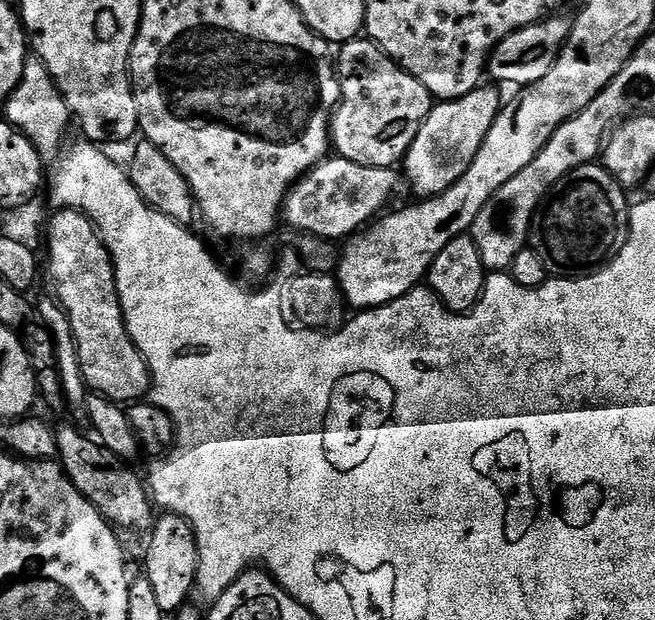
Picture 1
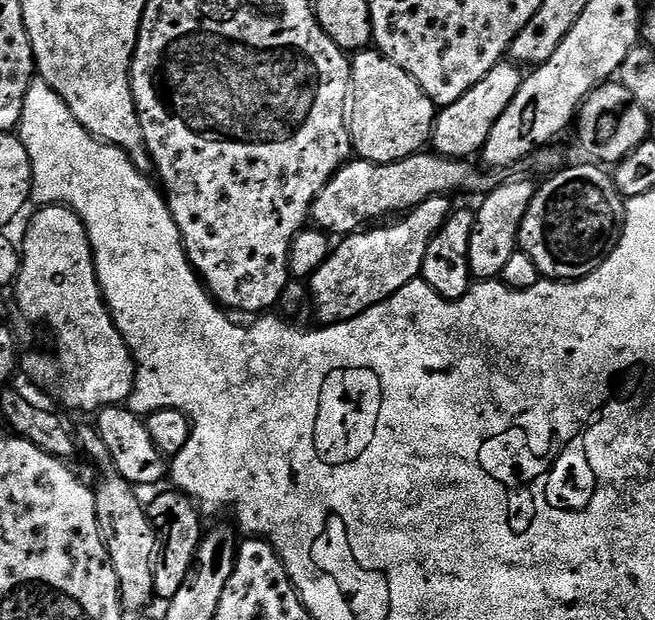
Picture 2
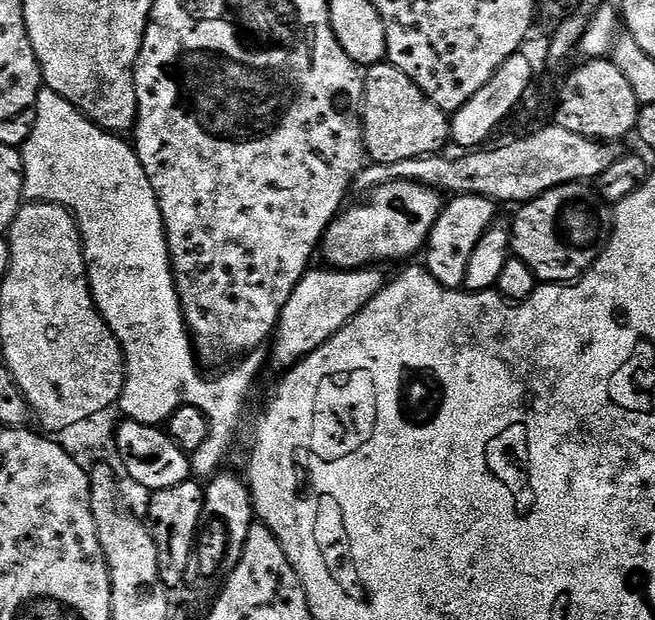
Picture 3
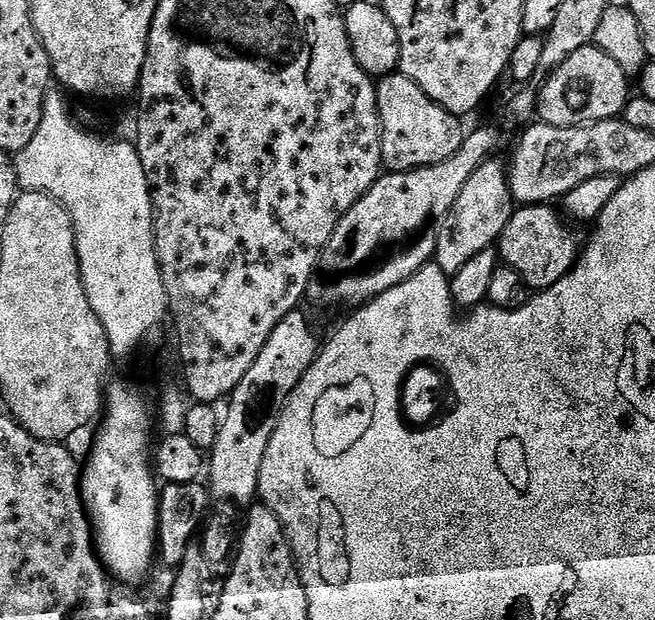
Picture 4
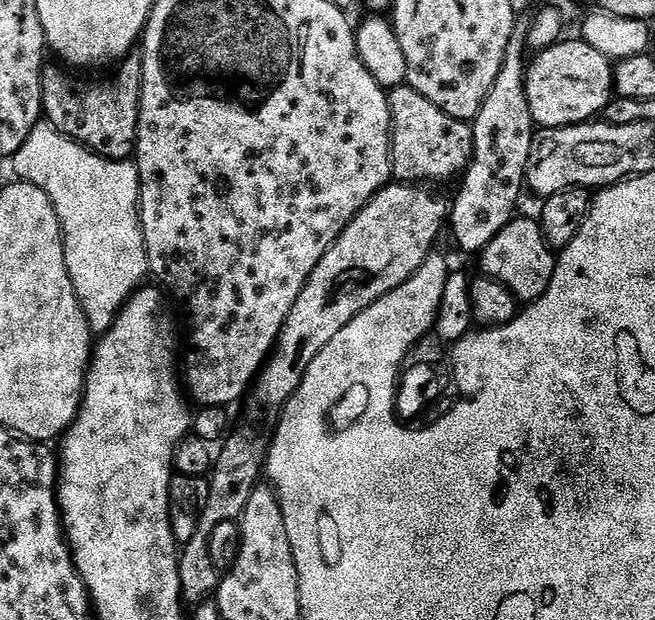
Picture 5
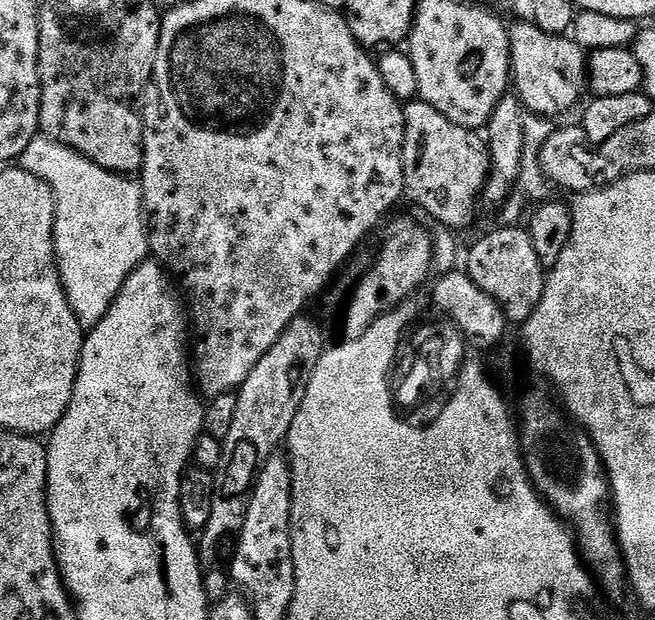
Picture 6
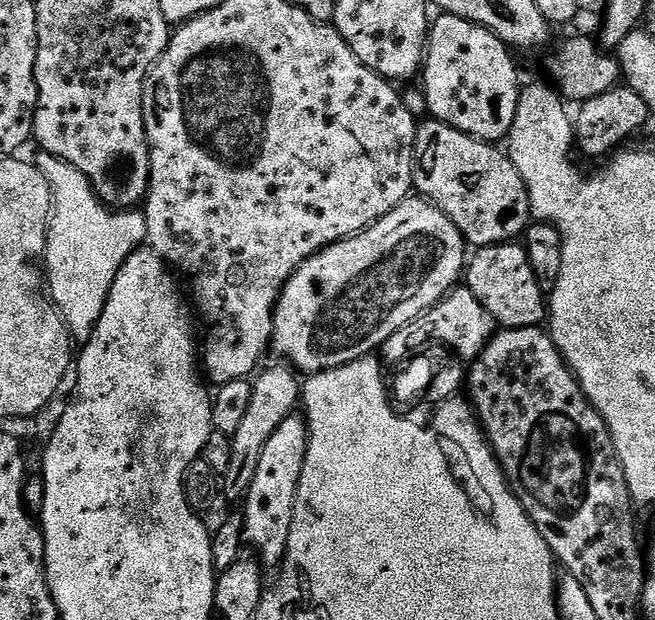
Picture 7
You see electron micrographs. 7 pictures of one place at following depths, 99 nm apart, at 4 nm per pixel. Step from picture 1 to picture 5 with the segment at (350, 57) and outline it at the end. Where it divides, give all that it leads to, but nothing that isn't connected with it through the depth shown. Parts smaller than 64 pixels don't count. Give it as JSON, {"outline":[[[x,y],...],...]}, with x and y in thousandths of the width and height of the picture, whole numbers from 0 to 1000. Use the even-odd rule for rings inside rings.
{"outline":[[[621,139],[600,142],[592,148],[592,169],[598,179],[598,281],[611,294],[653,294],[661,290],[672,297],[676,290],[695,292],[707,285],[715,273],[716,261],[721,260],[721,203],[719,198],[687,190],[663,165],[644,158],[638,145]]]}

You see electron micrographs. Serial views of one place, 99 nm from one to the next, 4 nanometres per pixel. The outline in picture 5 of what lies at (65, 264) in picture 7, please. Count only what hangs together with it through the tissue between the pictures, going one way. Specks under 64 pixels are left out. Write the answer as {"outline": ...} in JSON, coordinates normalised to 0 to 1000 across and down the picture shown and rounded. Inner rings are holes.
{"outline":[[[63,197],[46,210],[46,223],[40,223],[35,235],[18,250],[15,265],[29,289],[70,306],[98,374],[101,435],[107,435],[107,455],[113,455],[113,474],[119,474],[131,519],[140,527],[142,537],[165,535],[195,482],[221,456],[220,445],[227,444],[226,405],[214,363],[214,282],[206,263],[165,258],[148,245],[139,245],[118,226],[96,219],[78,200]]]}

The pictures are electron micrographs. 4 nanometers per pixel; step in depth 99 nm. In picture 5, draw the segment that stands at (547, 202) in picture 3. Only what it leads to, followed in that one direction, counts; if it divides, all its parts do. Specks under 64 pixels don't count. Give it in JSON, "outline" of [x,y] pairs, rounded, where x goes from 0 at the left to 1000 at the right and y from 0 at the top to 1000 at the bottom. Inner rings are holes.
{"outline":[[[783,352],[765,371],[760,384],[754,384],[754,390],[748,390],[740,397],[739,405],[731,408],[731,437],[750,452],[766,455],[766,461],[773,461],[773,468],[779,468],[788,476],[789,485],[809,492],[834,474],[834,468],[846,448],[852,413],[837,398],[834,384],[824,369],[823,353],[794,353]]]}

